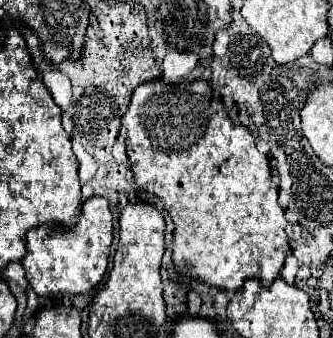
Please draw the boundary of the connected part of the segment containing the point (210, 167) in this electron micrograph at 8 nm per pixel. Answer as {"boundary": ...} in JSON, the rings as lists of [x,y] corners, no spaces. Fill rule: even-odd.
{"boundary":[[[161,81],[143,83],[133,91],[129,109],[125,111],[121,121],[125,123],[125,129],[127,129],[127,137],[125,137],[127,139],[127,155],[129,155],[129,163],[131,163],[131,171],[135,175],[137,187],[159,197],[165,205],[167,213],[171,215],[173,223],[175,223],[175,231],[173,231],[173,265],[175,265],[175,269],[181,275],[187,275],[195,281],[203,281],[203,283],[213,285],[213,287],[223,289],[223,291],[241,289],[245,279],[257,279],[263,287],[271,285],[279,277],[279,271],[281,271],[285,255],[287,255],[287,251],[285,251],[287,221],[283,217],[281,205],[277,203],[277,185],[271,183],[269,159],[255,149],[255,137],[251,135],[251,131],[247,127],[243,127],[241,123],[235,123],[227,117],[221,99],[215,97],[209,83],[205,83],[205,81],[189,81],[189,83],[177,83],[177,85],[163,85]]]}

